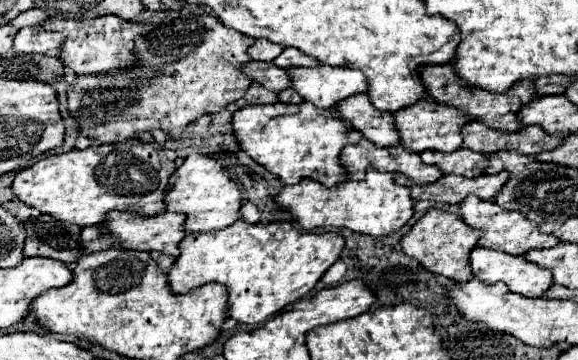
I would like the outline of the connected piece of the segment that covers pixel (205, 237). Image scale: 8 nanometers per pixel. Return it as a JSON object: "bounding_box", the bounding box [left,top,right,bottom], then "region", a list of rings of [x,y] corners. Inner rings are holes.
{"bounding_box":[168,220,342,324],"region":[[[236,220],[216,232],[192,232],[180,242],[180,256],[168,270],[170,288],[186,294],[208,282],[224,284],[230,290],[230,318],[240,324],[260,324],[304,298],[322,274],[340,258],[342,234],[308,234],[288,222],[248,224]]]}

